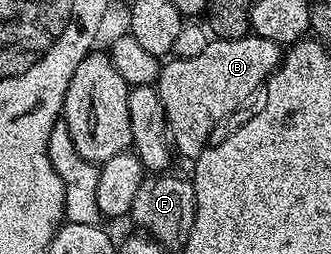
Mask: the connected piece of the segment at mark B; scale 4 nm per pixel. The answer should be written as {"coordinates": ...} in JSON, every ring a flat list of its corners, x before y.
{"coordinates":[[251,33,242,39,211,38,197,57,167,58,156,76,156,86,173,150,187,161,197,159,211,142,214,126,265,84,282,62,283,54,279,44]]}

